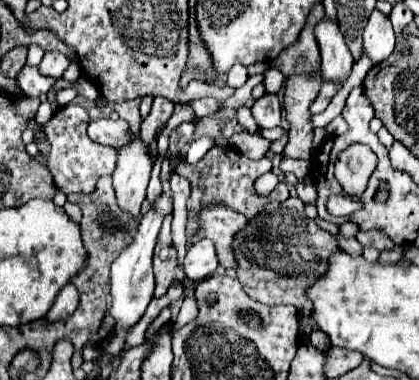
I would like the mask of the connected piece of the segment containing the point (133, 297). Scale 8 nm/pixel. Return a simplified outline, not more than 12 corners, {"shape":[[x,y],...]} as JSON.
{"shape":[[172,192],[152,202],[112,264],[116,330],[132,328],[154,292],[152,250]]}

